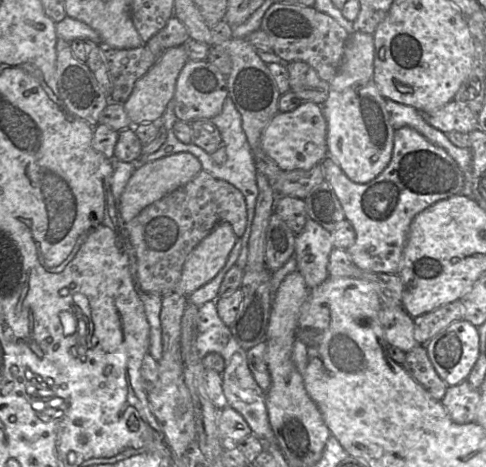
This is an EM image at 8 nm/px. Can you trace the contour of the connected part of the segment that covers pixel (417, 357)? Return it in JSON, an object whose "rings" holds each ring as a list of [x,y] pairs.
{"rings":[[[420,344],[408,352],[402,366],[434,399],[437,401],[443,399],[449,386],[447,386],[434,369],[425,345]]]}

